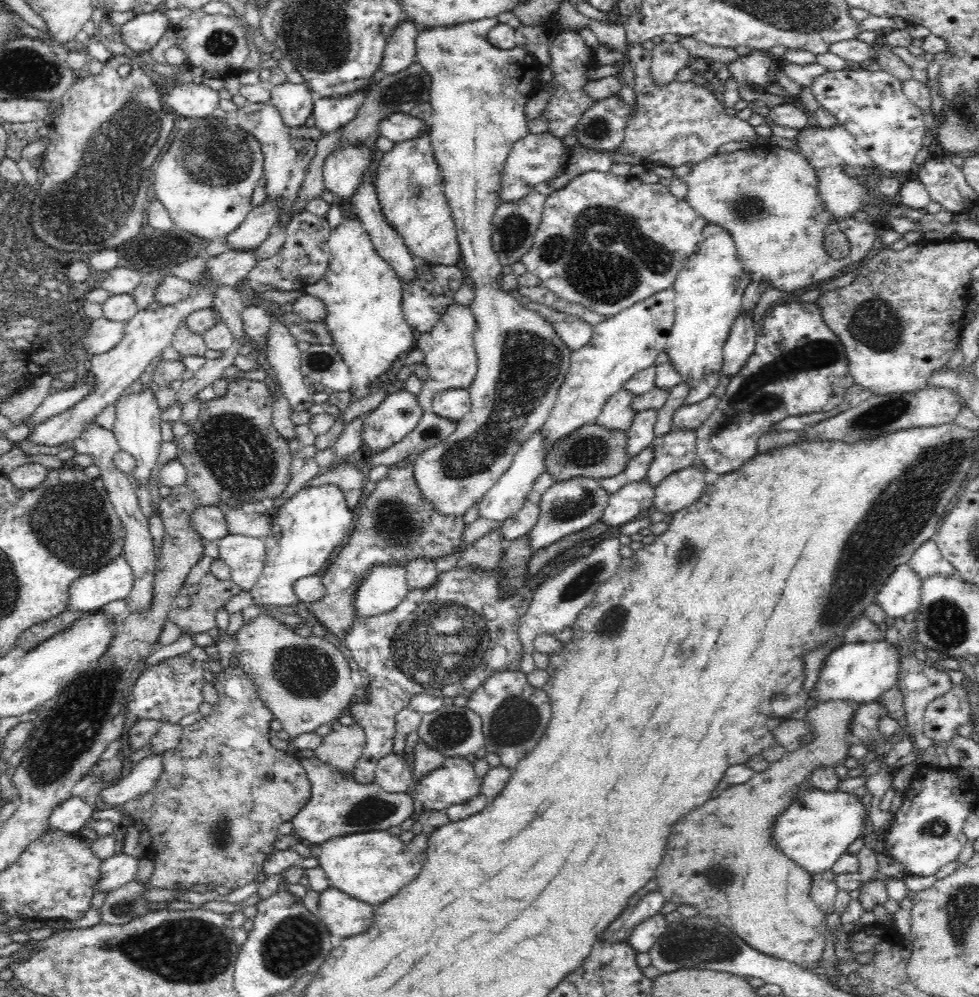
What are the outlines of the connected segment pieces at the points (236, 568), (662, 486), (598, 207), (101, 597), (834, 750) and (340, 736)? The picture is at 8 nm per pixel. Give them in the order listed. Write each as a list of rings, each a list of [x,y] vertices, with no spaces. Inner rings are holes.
[[[228,534],[216,541],[219,558],[231,568],[231,580],[249,591],[263,573],[266,562],[264,538]]]
[[[688,467],[670,474],[658,486],[655,486],[651,511],[674,515],[690,506],[707,485],[704,473],[699,468]]]
[[[589,170],[576,175],[564,188],[553,191],[546,199],[534,244],[528,254],[522,256],[521,262],[526,265],[527,272],[536,275],[557,298],[582,304],[610,318],[673,287],[688,258],[697,249],[708,223],[685,198],[674,197],[669,186],[646,184],[630,175]]]
[[[120,554],[94,574],[80,576],[70,582],[70,600],[66,609],[90,612],[102,609],[108,602],[126,599],[133,584],[133,570],[125,556]]]
[[[826,700],[826,702],[818,702],[815,708],[807,711],[806,718],[809,721],[814,739],[810,744],[806,744],[799,750],[793,752],[786,752],[781,760],[770,762],[770,769],[765,772],[755,772],[755,774],[744,784],[730,786],[724,790],[722,794],[715,798],[710,798],[704,806],[698,806],[696,810],[692,810],[690,814],[686,814],[680,822],[676,822],[676,826],[672,828],[672,834],[668,838],[668,846],[666,846],[666,854],[664,854],[664,860],[662,864],[658,866],[656,870],[656,880],[658,880],[658,886],[660,886],[660,892],[664,895],[667,902],[675,902],[677,905],[688,905],[698,909],[700,915],[710,917],[716,920],[716,922],[723,924],[726,928],[732,930],[736,936],[739,936],[744,942],[747,942],[754,950],[759,950],[762,954],[767,954],[772,958],[779,958],[780,960],[787,960],[797,964],[804,970],[810,970],[814,968],[820,962],[822,954],[824,952],[824,946],[826,944],[826,914],[824,914],[811,898],[810,889],[813,881],[813,875],[806,872],[804,868],[798,866],[794,861],[788,859],[778,847],[776,843],[772,841],[771,830],[773,829],[773,822],[775,818],[783,813],[783,810],[792,802],[792,799],[800,792],[799,787],[802,786],[805,780],[808,780],[814,770],[818,767],[832,767],[834,768],[840,763],[844,763],[848,758],[850,746],[856,745],[856,737],[850,733],[850,724],[852,724],[852,718],[856,714],[857,705],[855,702],[849,702],[849,700]]]
[[[339,720],[330,724],[329,734],[315,751],[314,757],[336,768],[339,774],[350,774],[363,754],[366,734],[356,724],[343,726]]]

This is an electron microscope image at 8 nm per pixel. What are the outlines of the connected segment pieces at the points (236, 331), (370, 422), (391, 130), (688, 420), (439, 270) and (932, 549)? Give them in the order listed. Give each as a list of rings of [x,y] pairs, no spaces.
[[[230,286],[214,289],[213,310],[222,316],[223,324],[230,329],[235,342],[245,341],[248,337],[243,329],[242,314],[246,305],[241,294]]]
[[[395,387],[371,413],[364,416],[362,441],[370,448],[370,452],[386,450],[412,432],[424,413],[418,403],[418,396],[406,391],[404,387]]]
[[[393,112],[379,122],[379,133],[392,142],[402,142],[422,133],[429,136],[429,120],[420,120],[409,113]]]
[[[722,380],[713,390],[708,398],[700,402],[684,405],[676,412],[672,418],[672,429],[694,429],[698,430],[702,421],[705,421],[713,410],[716,410],[722,396],[726,394],[727,381]]]
[[[434,265],[430,269],[417,266],[417,280],[410,284],[402,283],[402,311],[404,318],[412,329],[419,333],[430,332],[446,310],[455,304],[454,295],[460,285],[466,281],[465,273],[459,265]]]
[[[933,539],[924,542],[914,550],[908,563],[923,581],[929,576],[956,577],[955,569],[947,560],[944,560],[939,546]]]

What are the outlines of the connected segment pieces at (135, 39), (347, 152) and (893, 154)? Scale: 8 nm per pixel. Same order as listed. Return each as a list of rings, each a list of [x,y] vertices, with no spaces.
[[[160,6],[155,11],[136,15],[132,20],[122,24],[123,44],[135,51],[150,51],[170,28],[170,19]]]
[[[340,145],[324,160],[324,185],[338,200],[350,198],[356,192],[362,176],[372,164],[372,149],[362,145]]]
[[[844,68],[838,71],[826,71],[822,76],[817,76],[809,87],[810,94],[815,96],[815,101],[820,102],[822,107],[834,114],[838,125],[842,125],[854,135],[874,164],[888,172],[898,174],[898,172],[908,172],[912,168],[914,156],[923,147],[922,138],[927,132],[926,124],[922,119],[924,112],[904,94],[902,83],[900,79],[882,69],[870,71],[864,68],[857,70]]]

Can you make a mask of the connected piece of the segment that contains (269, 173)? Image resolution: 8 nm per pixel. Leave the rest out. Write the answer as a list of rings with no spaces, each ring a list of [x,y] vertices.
[[[247,101],[242,107],[237,108],[238,126],[250,132],[260,141],[264,153],[264,174],[266,184],[263,188],[266,199],[276,199],[280,203],[280,216],[276,223],[283,228],[288,226],[291,204],[296,200],[298,191],[305,179],[311,160],[317,151],[317,142],[321,137],[318,127],[288,127],[280,115],[280,111],[274,105],[268,103],[251,103]]]

